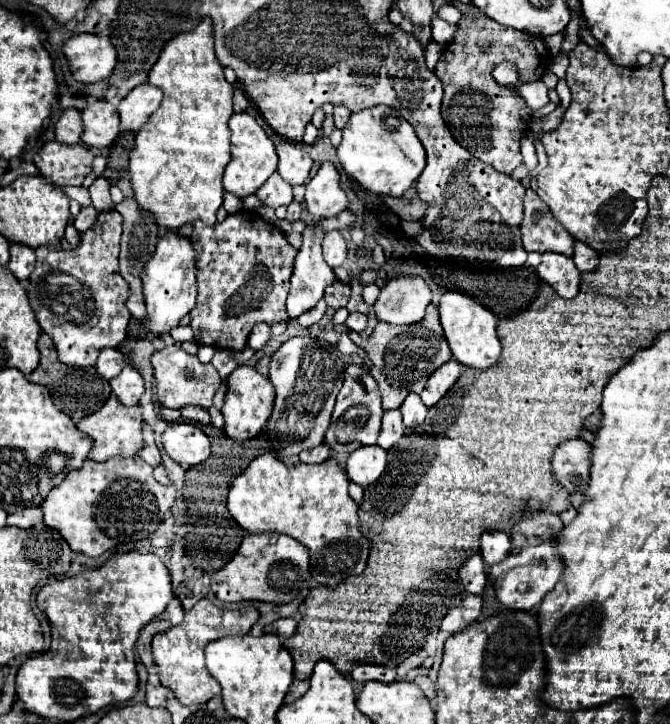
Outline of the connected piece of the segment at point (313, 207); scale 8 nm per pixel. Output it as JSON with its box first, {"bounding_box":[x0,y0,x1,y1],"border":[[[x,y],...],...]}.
{"bounding_box":[305,162,349,218],"border":[[[323,162],[319,172],[307,182],[305,206],[317,218],[339,216],[349,206],[349,198],[341,188],[341,176],[333,162]]]}

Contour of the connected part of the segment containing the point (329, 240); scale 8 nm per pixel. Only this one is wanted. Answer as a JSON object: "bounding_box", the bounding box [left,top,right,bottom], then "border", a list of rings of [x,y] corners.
{"bounding_box":[323,230,347,268],"border":[[[339,230],[327,232],[327,236],[323,238],[323,258],[327,260],[327,264],[331,264],[331,268],[339,268],[347,260],[347,242],[339,234]]]}

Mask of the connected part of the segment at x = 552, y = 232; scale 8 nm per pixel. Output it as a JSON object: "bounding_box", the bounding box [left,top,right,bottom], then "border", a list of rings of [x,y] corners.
{"bounding_box":[519,188,575,256],"border":[[[533,188],[523,198],[523,222],[519,226],[527,252],[559,252],[571,256],[575,238],[551,216],[547,204],[539,200]]]}

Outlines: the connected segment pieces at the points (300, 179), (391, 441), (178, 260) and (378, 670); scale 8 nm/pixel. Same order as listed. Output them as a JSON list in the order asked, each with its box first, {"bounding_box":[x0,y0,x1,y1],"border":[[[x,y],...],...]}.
[{"bounding_box":[277,144,313,186],"border":[[[279,144],[277,146],[277,156],[279,156],[277,172],[291,186],[301,186],[301,184],[305,184],[309,180],[313,160],[297,144]]]},{"bounding_box":[377,410,405,448],"border":[[[387,410],[383,416],[383,428],[381,428],[377,444],[381,448],[391,448],[399,442],[399,438],[403,434],[405,434],[405,424],[401,420],[401,412],[399,410]]]},{"bounding_box":[143,230,197,336],"border":[[[169,230],[165,232],[159,242],[153,258],[147,262],[143,270],[143,290],[145,290],[145,304],[147,304],[147,318],[145,330],[157,336],[167,334],[171,328],[179,326],[179,320],[191,312],[197,298],[197,254],[191,246],[191,240]]]},{"bounding_box":[351,664,397,682],"border":[[[355,664],[351,670],[351,678],[355,682],[369,682],[369,680],[379,680],[379,682],[393,682],[397,678],[395,670],[379,666],[379,664]]]}]

